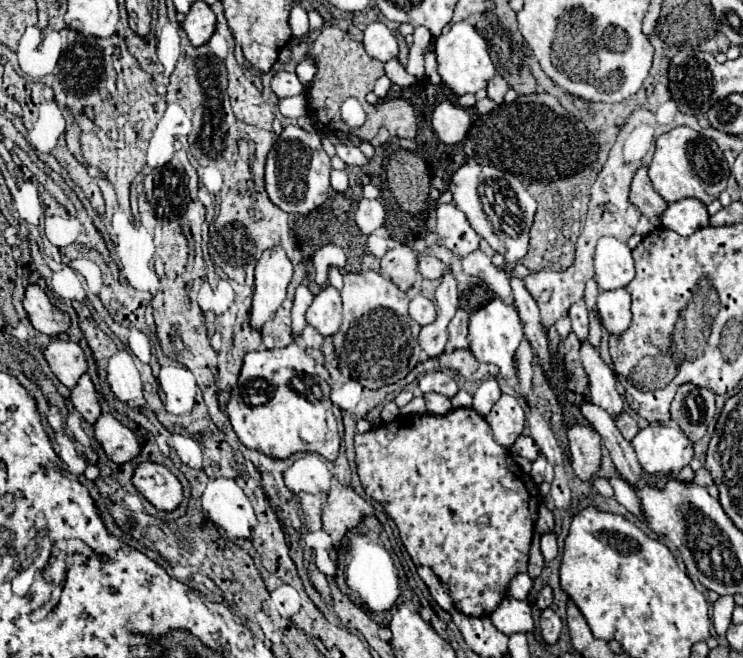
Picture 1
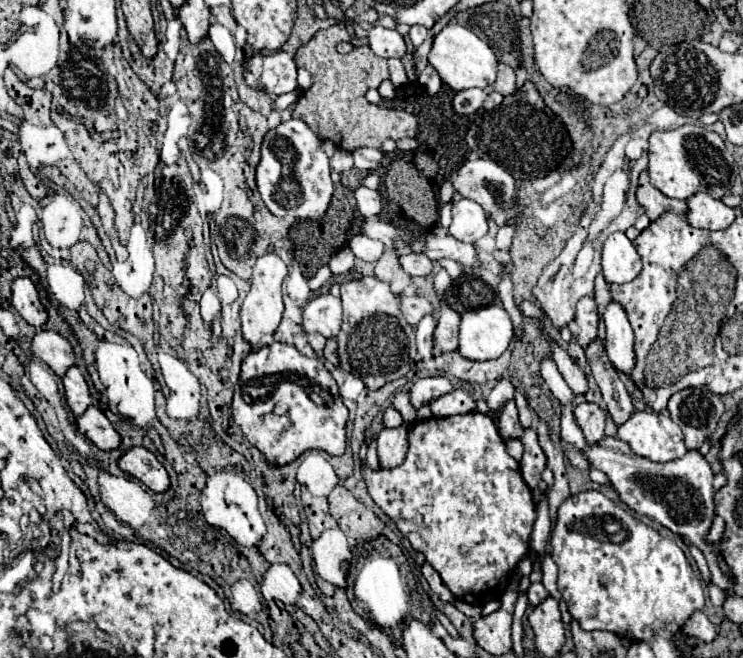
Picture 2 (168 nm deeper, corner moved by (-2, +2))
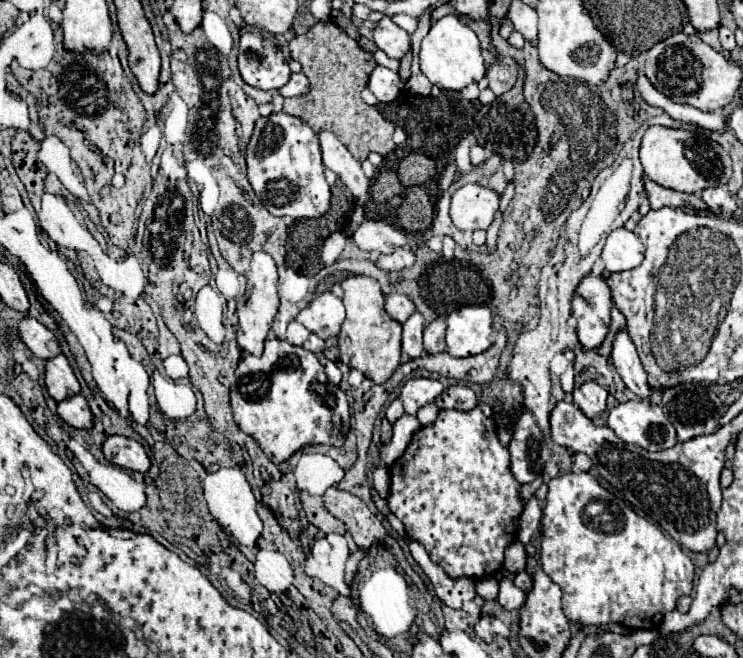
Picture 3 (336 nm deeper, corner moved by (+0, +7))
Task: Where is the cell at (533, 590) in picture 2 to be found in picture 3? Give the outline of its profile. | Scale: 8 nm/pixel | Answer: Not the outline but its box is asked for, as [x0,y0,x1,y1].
[514,571,534,593]

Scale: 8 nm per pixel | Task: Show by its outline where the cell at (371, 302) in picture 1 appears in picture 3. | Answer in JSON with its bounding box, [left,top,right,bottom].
[338,275,402,385]

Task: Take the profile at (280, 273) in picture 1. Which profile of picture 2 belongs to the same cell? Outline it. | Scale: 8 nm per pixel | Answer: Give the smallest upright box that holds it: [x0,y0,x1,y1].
[240,254,286,348]

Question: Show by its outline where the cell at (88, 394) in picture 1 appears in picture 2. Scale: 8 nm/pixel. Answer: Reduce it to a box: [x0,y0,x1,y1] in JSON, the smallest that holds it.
[62,366,90,416]

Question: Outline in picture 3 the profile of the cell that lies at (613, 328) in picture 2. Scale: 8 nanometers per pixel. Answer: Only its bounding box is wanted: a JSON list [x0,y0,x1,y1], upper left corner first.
[612,329,650,397]

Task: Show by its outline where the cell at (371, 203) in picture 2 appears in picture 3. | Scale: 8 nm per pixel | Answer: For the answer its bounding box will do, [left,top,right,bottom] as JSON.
[318,131,370,207]

